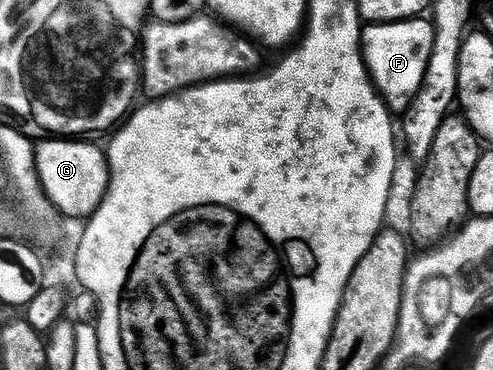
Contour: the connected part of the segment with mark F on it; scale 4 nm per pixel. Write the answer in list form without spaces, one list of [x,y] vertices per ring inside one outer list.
[[[426,19],[394,21],[390,25],[367,24],[362,31],[362,60],[370,72],[370,80],[387,109],[405,114],[424,83],[428,59],[434,46],[434,26]]]

